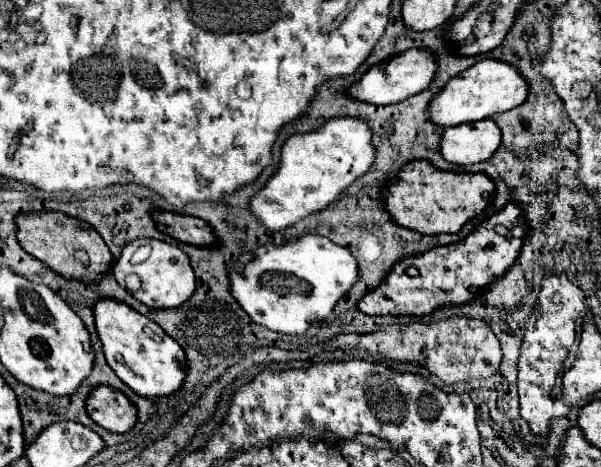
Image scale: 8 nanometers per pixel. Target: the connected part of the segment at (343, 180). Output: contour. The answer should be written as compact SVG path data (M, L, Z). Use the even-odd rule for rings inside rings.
M341 117L327 121L321 129L305 135L293 135L281 149L281 163L265 189L251 199L253 213L271 231L283 231L297 221L327 209L353 181L361 179L375 163L373 129L365 119Z

